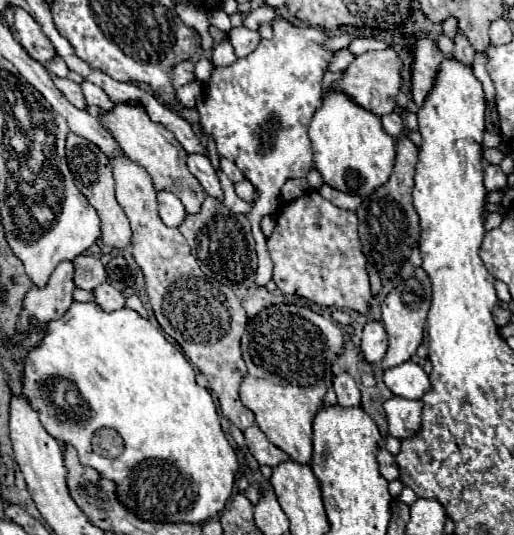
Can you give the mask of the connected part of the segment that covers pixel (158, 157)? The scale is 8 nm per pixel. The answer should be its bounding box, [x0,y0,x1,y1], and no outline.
[102,105,206,215]

